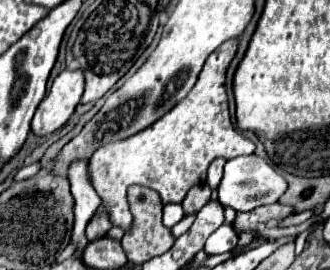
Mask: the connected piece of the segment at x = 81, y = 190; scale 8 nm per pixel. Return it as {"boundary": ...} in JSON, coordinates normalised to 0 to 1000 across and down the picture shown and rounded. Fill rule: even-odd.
{"boundary":[[[224,593],[209,619],[212,707],[227,744],[221,885],[233,893],[233,937],[252,937],[264,907],[258,848],[282,804],[306,737],[279,693],[267,656],[270,593]]]}

